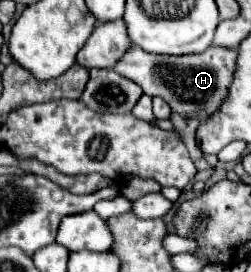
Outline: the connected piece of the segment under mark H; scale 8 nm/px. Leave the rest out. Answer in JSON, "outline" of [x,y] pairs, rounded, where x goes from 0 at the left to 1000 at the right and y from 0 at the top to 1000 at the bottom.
{"outline":[[[526,169],[502,184],[478,228],[462,228],[454,257],[478,279],[542,301],[590,353],[653,360],[677,382],[685,412],[709,412],[717,426],[741,434],[765,419],[773,434],[813,434],[821,419],[861,412],[876,375],[892,368],[932,257],[932,199],[900,176],[837,169],[805,199],[653,213],[629,199],[574,199],[574,184]]]}

